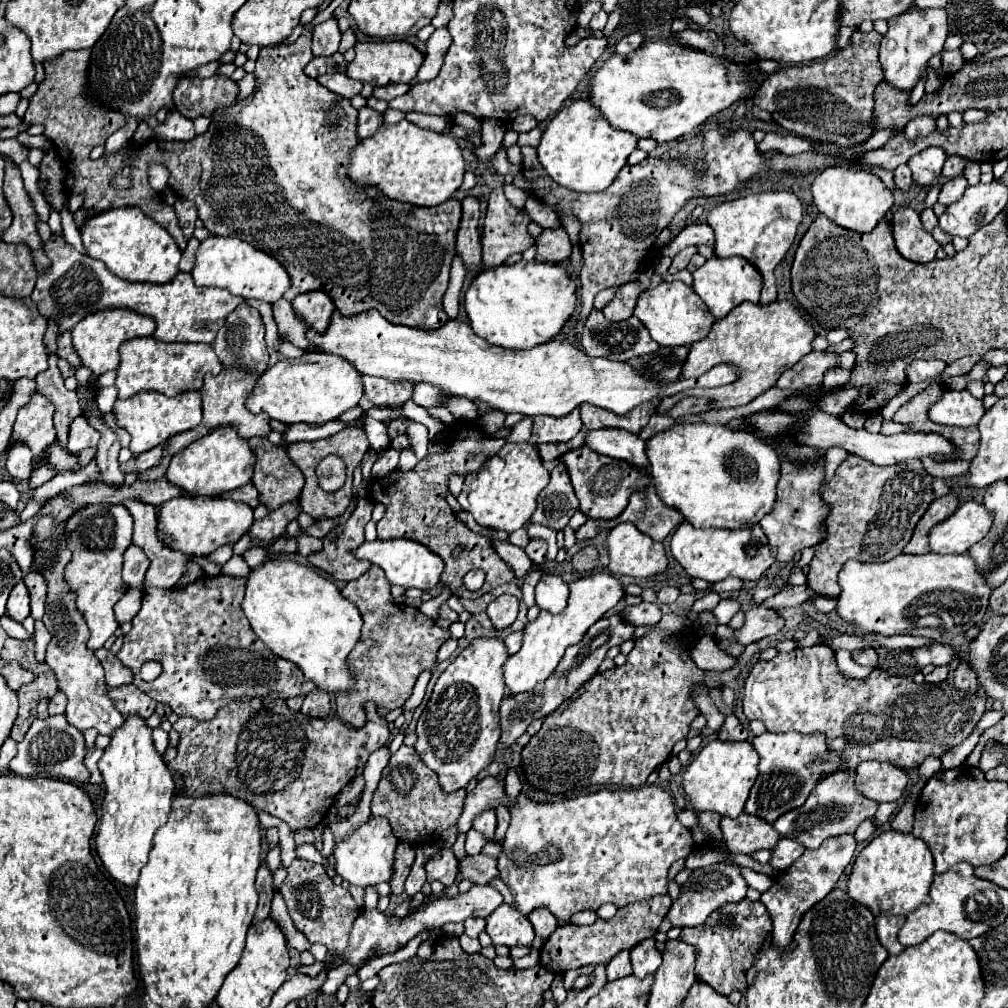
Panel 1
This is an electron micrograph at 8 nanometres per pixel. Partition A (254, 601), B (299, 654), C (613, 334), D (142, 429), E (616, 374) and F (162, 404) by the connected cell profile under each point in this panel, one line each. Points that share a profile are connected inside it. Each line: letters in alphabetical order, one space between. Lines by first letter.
A B
C
D F
E

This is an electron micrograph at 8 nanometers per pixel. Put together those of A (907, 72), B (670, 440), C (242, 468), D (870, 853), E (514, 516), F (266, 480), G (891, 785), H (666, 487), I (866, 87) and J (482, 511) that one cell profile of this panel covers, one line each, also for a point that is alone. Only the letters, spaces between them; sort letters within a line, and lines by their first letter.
A
B H
C
D
E J
F
G
I

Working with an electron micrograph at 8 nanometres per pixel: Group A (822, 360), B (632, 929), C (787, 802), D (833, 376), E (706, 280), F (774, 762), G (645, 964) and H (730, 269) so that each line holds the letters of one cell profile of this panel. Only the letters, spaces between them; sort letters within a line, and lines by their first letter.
A
B
C F
D
E H
G

